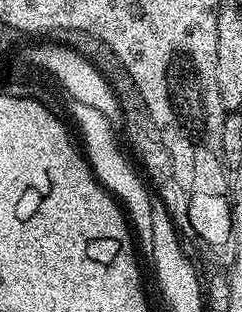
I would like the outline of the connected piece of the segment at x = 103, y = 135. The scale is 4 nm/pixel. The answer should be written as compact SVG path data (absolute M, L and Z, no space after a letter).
M72 102L70 107L71 115L83 139L83 141L81 140L83 151L89 166L93 170L94 178L118 200L118 204L126 213L126 218L136 240L140 244L142 242L145 247L152 246L151 201L153 195L148 184L140 174L138 174L139 176L136 175L133 169L134 164L131 161L130 164L128 159L121 153L115 139L117 137L116 130L113 129L110 121L103 113L79 102Z

